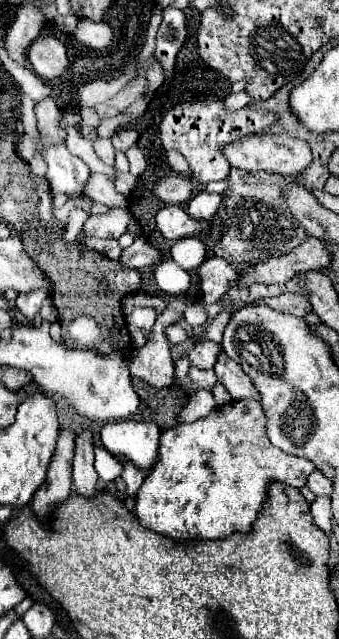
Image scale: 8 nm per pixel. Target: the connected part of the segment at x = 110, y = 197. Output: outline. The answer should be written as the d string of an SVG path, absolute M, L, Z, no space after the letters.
M93 174L87 184L87 196L93 202L107 204L109 208L127 208L127 200L123 194L119 194L111 182L109 176L105 174Z

